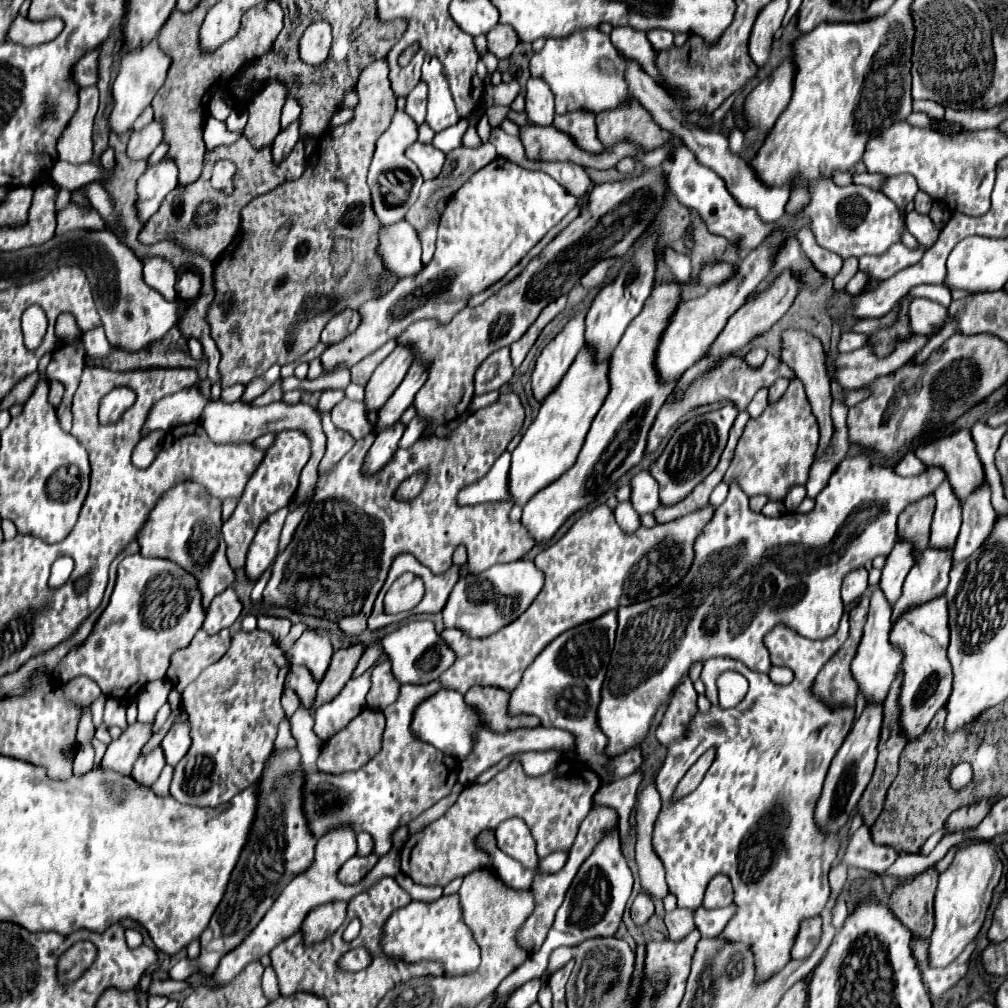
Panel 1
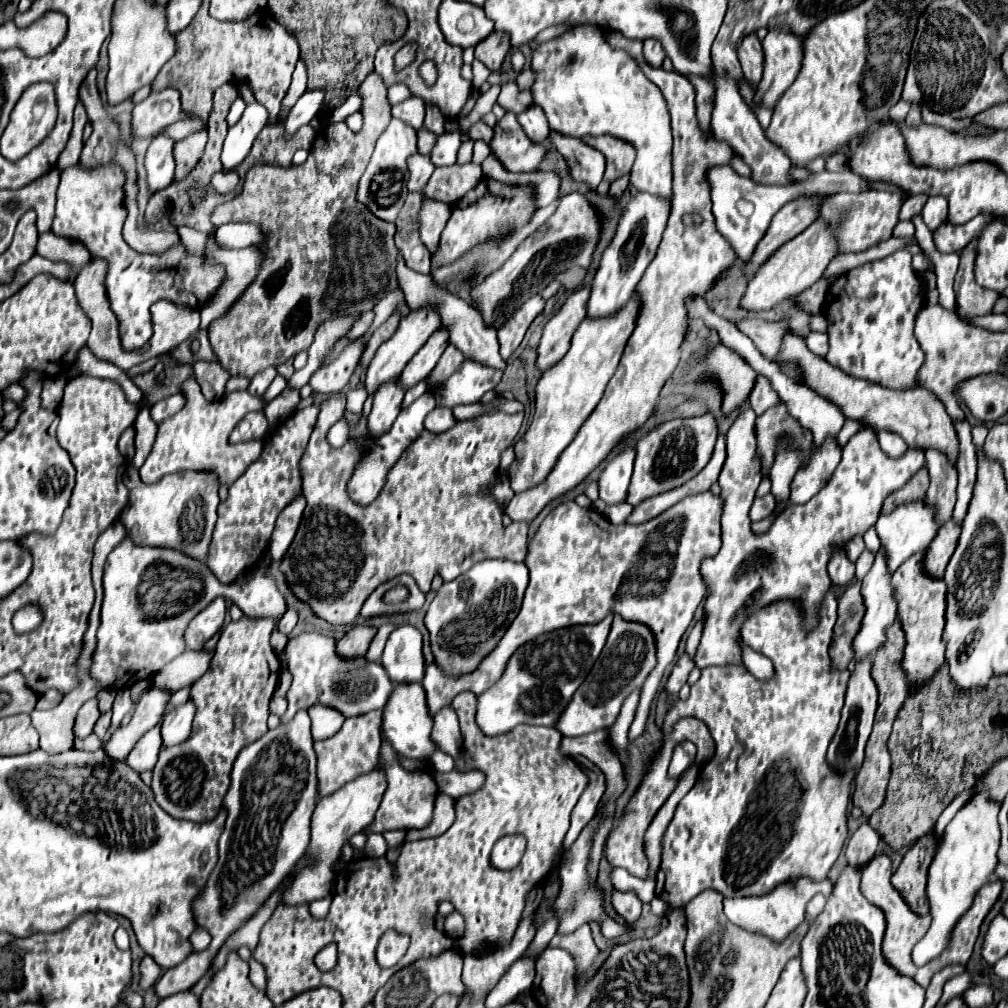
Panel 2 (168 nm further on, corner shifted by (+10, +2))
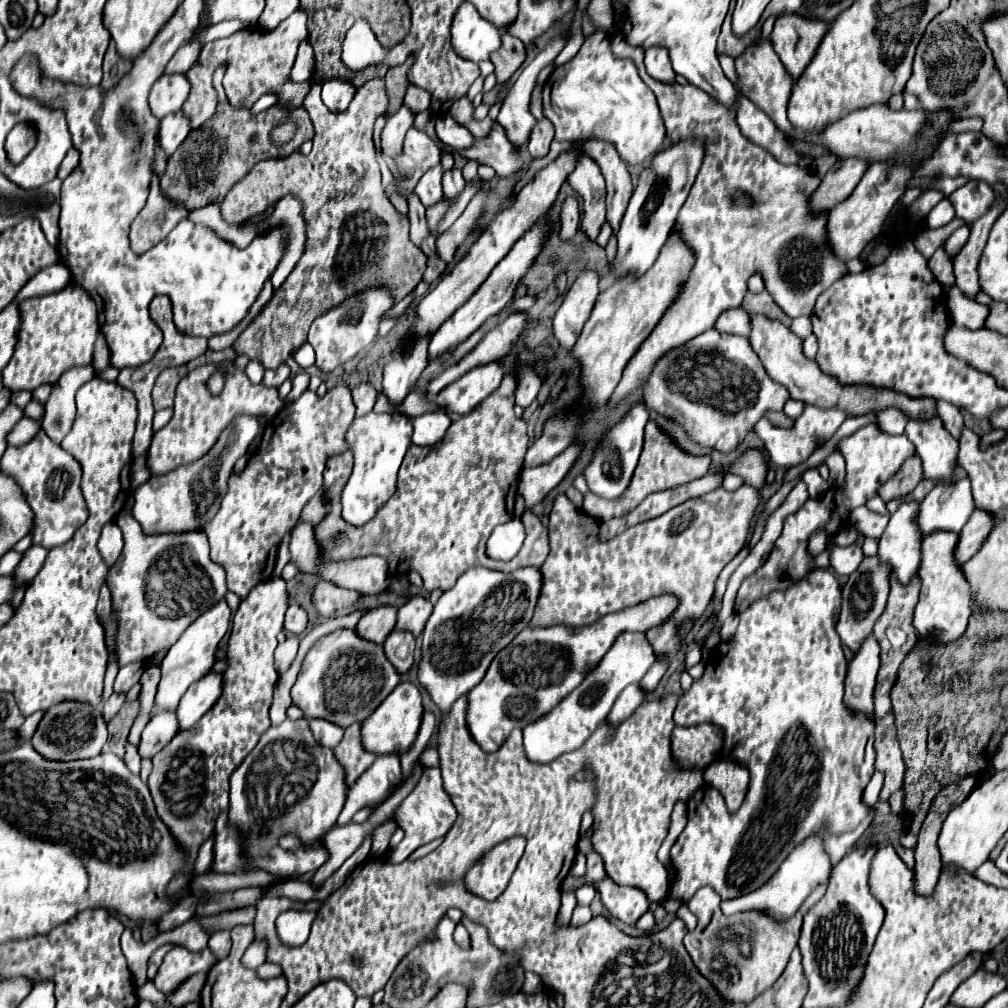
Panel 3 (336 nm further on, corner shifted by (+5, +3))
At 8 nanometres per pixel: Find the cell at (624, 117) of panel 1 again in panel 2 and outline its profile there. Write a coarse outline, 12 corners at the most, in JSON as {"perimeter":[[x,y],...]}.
{"perimeter":[[610,134],[582,140],[606,156],[604,178],[630,172],[636,148]]}

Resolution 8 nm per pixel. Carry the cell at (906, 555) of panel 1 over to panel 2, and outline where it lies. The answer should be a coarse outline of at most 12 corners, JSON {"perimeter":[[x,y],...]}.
{"perimeter":[[926,502],[880,514],[890,574],[932,542],[938,530]]}

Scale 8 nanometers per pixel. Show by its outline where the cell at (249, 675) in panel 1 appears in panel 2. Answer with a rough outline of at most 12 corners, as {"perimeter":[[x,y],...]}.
{"perimeter":[[274,620],[224,626],[192,734],[152,770],[170,816],[214,818],[268,732]]}

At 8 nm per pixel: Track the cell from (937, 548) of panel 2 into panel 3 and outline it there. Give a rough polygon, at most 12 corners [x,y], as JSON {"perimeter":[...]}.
{"perimeter":[[991,513],[971,515],[957,543],[959,563],[969,561],[997,525]]}

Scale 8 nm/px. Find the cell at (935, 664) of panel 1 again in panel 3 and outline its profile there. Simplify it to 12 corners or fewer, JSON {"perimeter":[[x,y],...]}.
{"perimeter":[[957,533],[923,539],[913,625],[951,643],[967,629],[971,585]]}

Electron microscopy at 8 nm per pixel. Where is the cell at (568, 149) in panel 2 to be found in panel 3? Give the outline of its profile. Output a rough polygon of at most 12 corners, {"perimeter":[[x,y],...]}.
{"perimeter":[[579,157],[567,181],[583,199],[581,231],[595,241],[605,223],[605,179]]}

